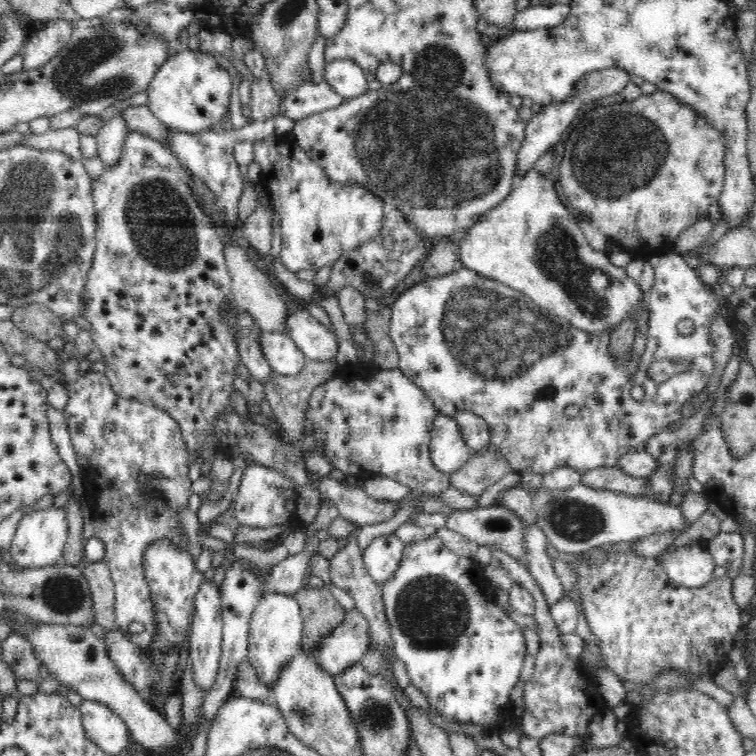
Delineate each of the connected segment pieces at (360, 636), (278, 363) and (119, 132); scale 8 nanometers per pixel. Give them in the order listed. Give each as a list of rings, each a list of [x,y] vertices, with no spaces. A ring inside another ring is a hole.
[[[358,609],[346,611],[344,622],[322,638],[312,658],[330,676],[336,677],[342,670],[361,662],[370,646],[368,631],[368,621]]]
[[[284,332],[260,334],[260,347],[274,373],[298,374],[307,360],[296,343]]]
[[[123,113],[107,120],[96,135],[98,157],[105,168],[114,166],[120,160],[124,139],[130,132],[122,115]]]

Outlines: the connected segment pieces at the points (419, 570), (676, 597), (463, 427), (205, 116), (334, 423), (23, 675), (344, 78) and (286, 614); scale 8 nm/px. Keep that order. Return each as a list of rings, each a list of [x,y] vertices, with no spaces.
[[[434,534],[425,540],[404,544],[400,563],[395,576],[380,589],[390,637],[394,641],[393,651],[404,662],[412,686],[426,696],[434,711],[449,720],[485,728],[510,717],[510,694],[514,694],[514,686],[520,680],[527,655],[526,641],[520,626],[496,601],[482,594],[470,578],[468,568],[474,568],[474,559],[456,555]]]
[[[600,547],[592,548],[592,552],[582,552],[583,557],[579,561],[574,561],[570,565],[578,571],[578,584],[574,588],[574,592],[578,593],[581,602],[582,611],[590,626],[591,631],[597,638],[598,650],[601,652],[605,662],[610,668],[610,670],[619,676],[621,680],[629,680],[632,682],[641,682],[646,685],[648,680],[656,678],[660,672],[678,672],[682,676],[687,676],[689,680],[712,680],[714,674],[720,670],[720,666],[728,660],[730,652],[733,648],[739,645],[738,632],[740,632],[740,627],[742,627],[742,609],[736,604],[733,597],[733,581],[724,576],[723,578],[715,578],[706,587],[702,588],[686,588],[684,586],[678,586],[670,581],[666,570],[663,569],[659,560],[657,558],[646,558],[645,556],[640,556],[635,554],[631,550],[624,553],[608,553],[603,551]]]
[[[456,410],[454,419],[460,425],[460,431],[473,454],[484,451],[491,446],[491,435],[487,422],[469,410]]]
[[[192,44],[188,50],[168,58],[158,69],[146,90],[147,106],[154,113],[154,116],[170,129],[178,129],[187,133],[204,133],[205,131],[217,130],[217,124],[223,123],[226,115],[230,116],[231,90],[232,81],[228,71],[218,65],[216,59],[202,54]]]
[[[398,368],[380,369],[376,374],[365,371],[364,378],[355,374],[340,373],[318,385],[312,391],[306,407],[306,438],[302,442],[294,442],[293,446],[304,460],[308,459],[311,451],[315,449],[326,450],[328,463],[344,473],[345,477],[354,476],[365,482],[371,477],[384,476],[407,486],[412,495],[424,493],[430,497],[438,497],[451,485],[451,474],[437,470],[431,460],[430,442],[437,412],[430,398],[417,384],[399,372]]]
[[[10,632],[2,641],[2,659],[12,669],[18,680],[41,681],[44,675],[42,664],[33,653],[32,645],[19,634]]]
[[[336,58],[332,62],[326,62],[323,80],[332,86],[336,94],[346,99],[370,92],[366,71],[350,59]]]
[[[268,592],[258,602],[252,613],[246,660],[256,670],[262,684],[271,688],[283,666],[303,650],[304,625],[300,605],[294,597]]]

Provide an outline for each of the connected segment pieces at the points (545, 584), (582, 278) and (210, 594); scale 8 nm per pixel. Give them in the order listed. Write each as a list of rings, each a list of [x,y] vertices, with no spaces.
[[[527,525],[523,538],[525,544],[525,560],[528,569],[537,581],[548,604],[556,604],[564,598],[564,588],[552,567],[552,558],[549,557],[548,539],[539,526]]]
[[[533,166],[524,176],[515,176],[513,180],[513,190],[498,206],[482,214],[466,232],[454,236],[461,266],[523,292],[533,300],[533,304],[565,319],[586,334],[596,336],[598,332],[612,331],[626,318],[640,319],[638,327],[649,331],[650,309],[648,303],[644,303],[640,285],[628,276],[625,267],[612,265],[606,252],[596,251],[590,246],[575,211],[558,196],[554,183]]]
[[[213,581],[202,582],[193,600],[192,624],[187,647],[189,658],[192,661],[193,679],[204,691],[211,688],[218,676],[223,634],[221,608],[221,594],[218,584]]]

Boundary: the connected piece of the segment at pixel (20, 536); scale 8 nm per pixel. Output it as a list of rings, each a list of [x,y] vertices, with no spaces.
[[[54,504],[44,511],[30,511],[19,522],[13,536],[9,551],[11,560],[19,568],[44,567],[61,562],[63,548],[68,538],[68,525],[64,508],[56,508]]]

